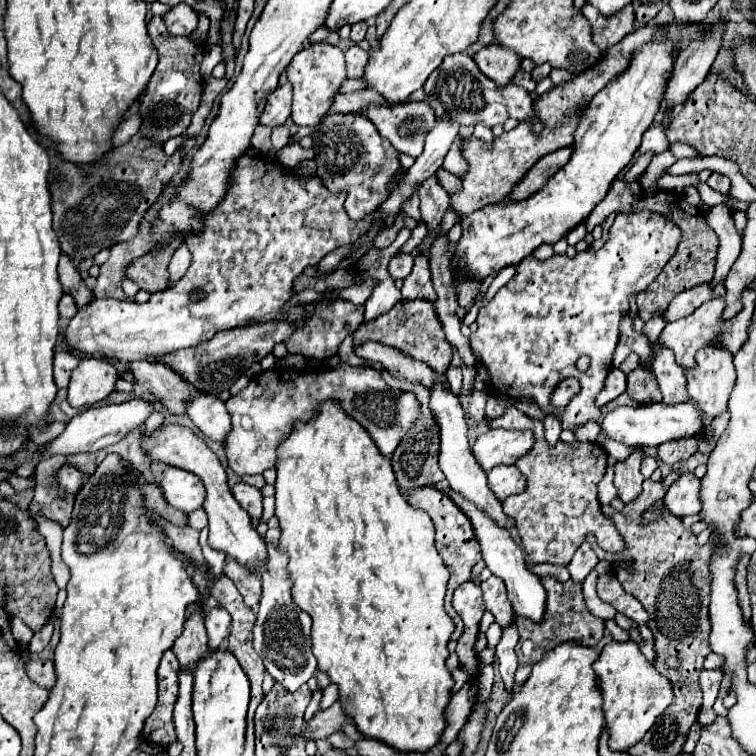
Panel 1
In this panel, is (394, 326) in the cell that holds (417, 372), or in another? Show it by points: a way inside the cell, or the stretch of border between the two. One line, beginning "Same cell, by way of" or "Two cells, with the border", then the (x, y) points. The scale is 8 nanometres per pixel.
Two cells, with the border (354, 347), (365, 341), (378, 341), (388, 347), (399, 349), (417, 361), (425, 362), (425, 365), (428, 365), (439, 377)

